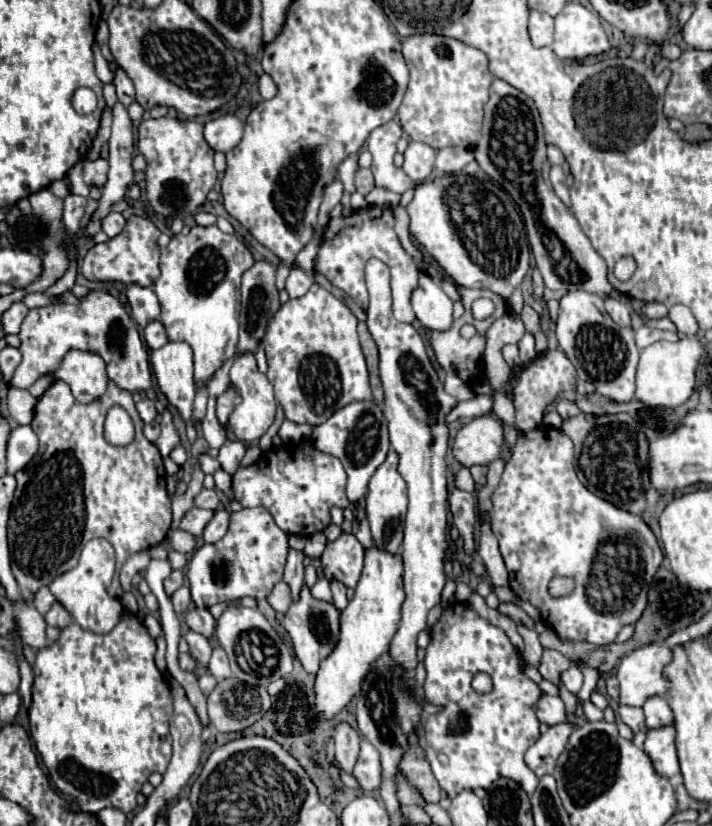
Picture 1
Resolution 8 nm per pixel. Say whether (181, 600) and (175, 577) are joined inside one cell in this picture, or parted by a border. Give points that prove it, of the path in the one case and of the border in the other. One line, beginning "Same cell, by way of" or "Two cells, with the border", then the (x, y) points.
Two cells, with the border (171, 597), (172, 594), (174, 594), (174, 592), (178, 590), (178, 588), (181, 588), (183, 585), (187, 583)

